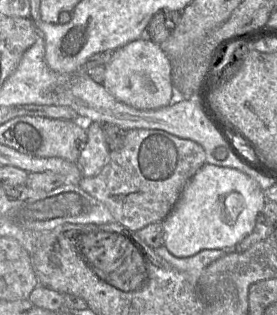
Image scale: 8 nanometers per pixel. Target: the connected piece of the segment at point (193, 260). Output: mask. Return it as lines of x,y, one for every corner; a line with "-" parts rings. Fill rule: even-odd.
164,245
154,249
154,251
173,267
185,273
196,285
204,269
215,260
228,253
228,251
224,249
205,249
193,256
179,258
172,255

